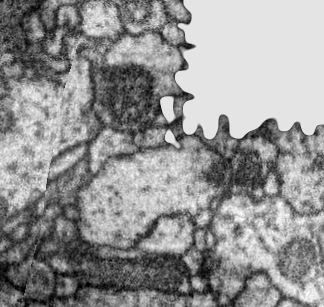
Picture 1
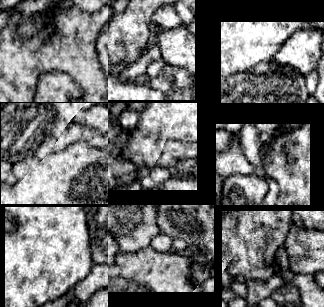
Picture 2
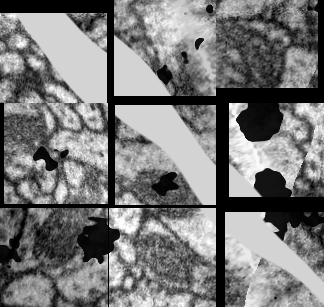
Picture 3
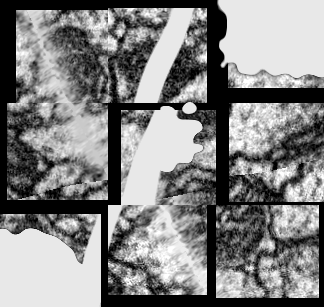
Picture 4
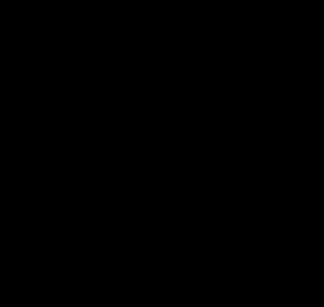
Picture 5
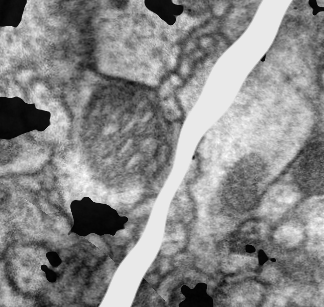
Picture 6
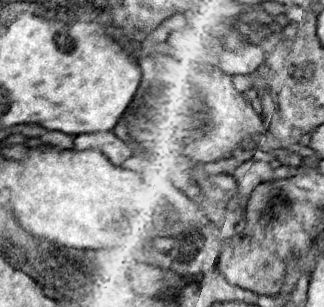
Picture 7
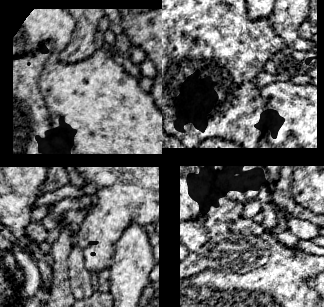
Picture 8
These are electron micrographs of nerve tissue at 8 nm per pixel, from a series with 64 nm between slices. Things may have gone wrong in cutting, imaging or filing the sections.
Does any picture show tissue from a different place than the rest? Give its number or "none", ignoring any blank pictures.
8

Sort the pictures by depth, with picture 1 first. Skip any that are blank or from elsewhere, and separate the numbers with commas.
1, 2, 7, 6, 3, 4

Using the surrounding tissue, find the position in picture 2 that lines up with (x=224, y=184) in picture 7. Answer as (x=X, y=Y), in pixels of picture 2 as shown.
(x=224, y=139)

